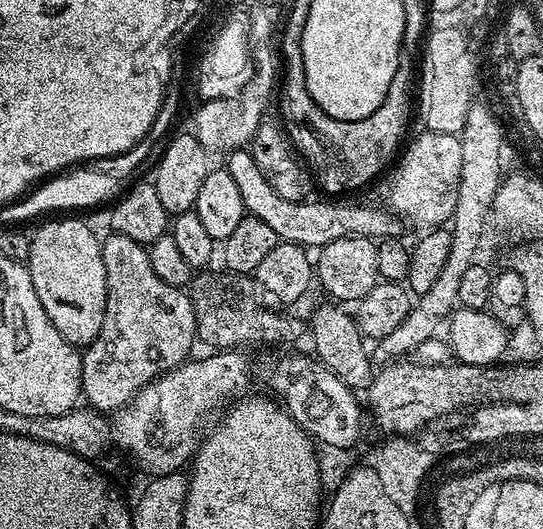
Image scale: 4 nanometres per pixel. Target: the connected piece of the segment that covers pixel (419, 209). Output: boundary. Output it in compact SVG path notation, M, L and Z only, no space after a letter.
M426 130L420 133L411 145L408 143L402 149L390 169L391 185L387 188L387 200L391 203L390 211L396 217L424 224L424 229L434 230L452 219L454 207L457 206L458 187L461 184L462 142L456 134L437 134Z

